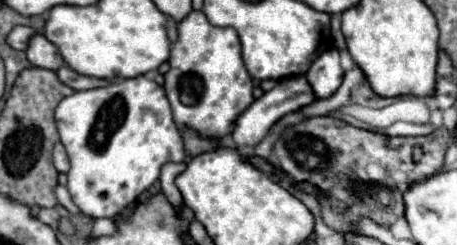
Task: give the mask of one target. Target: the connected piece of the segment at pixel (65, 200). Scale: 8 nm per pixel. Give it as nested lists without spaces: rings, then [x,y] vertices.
[[[57,186],[55,192],[57,192],[57,200],[59,200],[59,204],[61,204],[63,208],[67,208],[71,214],[81,214],[79,208],[71,202],[71,196],[69,196],[69,192],[67,192],[65,186]]]

